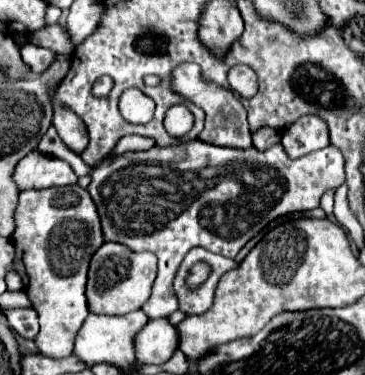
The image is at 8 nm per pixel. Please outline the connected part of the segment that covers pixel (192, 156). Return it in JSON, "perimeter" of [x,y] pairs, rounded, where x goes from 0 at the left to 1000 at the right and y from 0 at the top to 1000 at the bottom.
{"perimeter":[[[545,371],[468,392],[414,392],[403,403],[348,403],[288,424],[249,456],[249,493],[238,499],[249,531],[266,547],[277,579],[277,611],[288,643],[315,643],[359,669],[414,669],[430,680],[430,744],[414,771],[414,792],[386,819],[408,851],[441,851],[485,829],[485,792],[474,781],[474,739],[490,701],[523,659],[562,659],[567,669],[611,685],[644,685],[649,669],[704,627],[737,589],[803,568],[874,552],[874,531],[896,504],[923,504],[945,488],[940,413],[923,392],[896,387],[868,408],[825,424],[792,424],[770,381],[732,403],[627,397],[556,381]]]}

